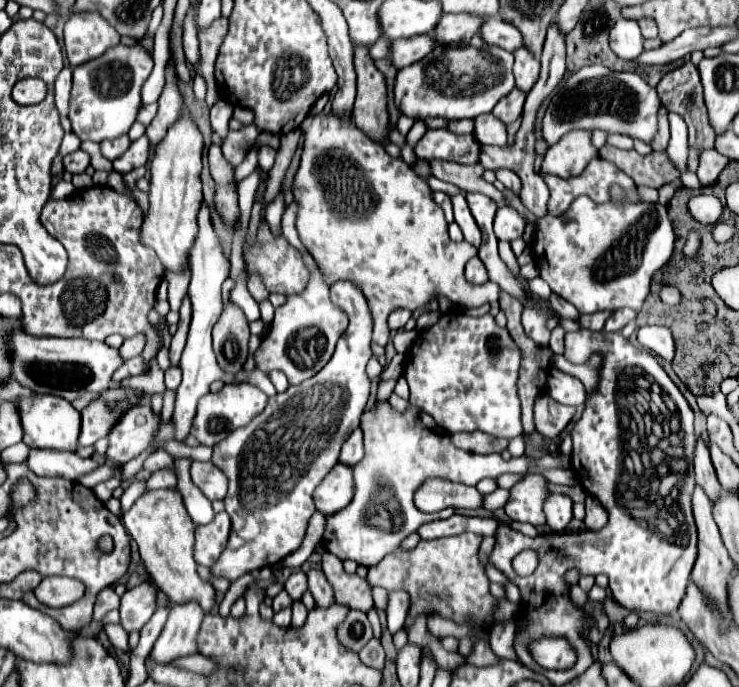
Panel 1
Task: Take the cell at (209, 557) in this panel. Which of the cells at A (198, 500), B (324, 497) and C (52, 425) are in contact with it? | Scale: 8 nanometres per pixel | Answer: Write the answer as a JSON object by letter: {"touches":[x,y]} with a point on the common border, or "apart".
{"A":{"touches":[208,522]},"B":"apart","C":"apart"}

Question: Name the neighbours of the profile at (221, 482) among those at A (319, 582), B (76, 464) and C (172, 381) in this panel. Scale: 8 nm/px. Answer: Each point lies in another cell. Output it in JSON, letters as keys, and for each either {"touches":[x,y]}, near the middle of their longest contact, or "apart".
{"A":"apart","B":"apart","C":"apart"}

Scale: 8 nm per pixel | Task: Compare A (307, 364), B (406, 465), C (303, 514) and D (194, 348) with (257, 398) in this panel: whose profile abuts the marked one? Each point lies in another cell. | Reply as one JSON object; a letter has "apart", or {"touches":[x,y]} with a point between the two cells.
{"A":"apart","B":"apart","C":{"touches":[245,425]},"D":{"touches":[251,384]}}

